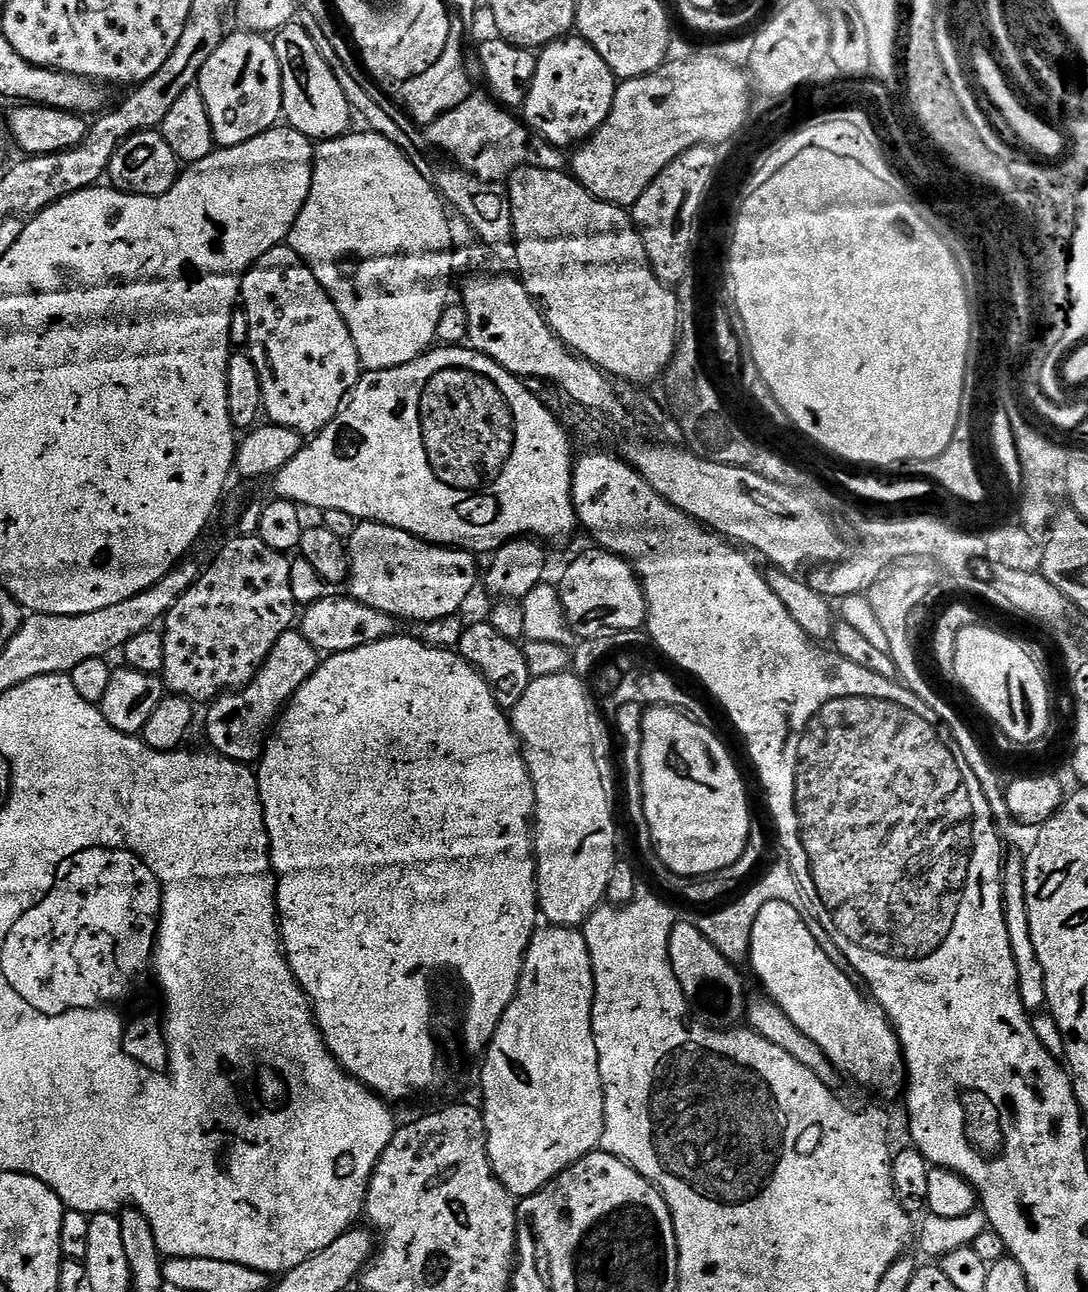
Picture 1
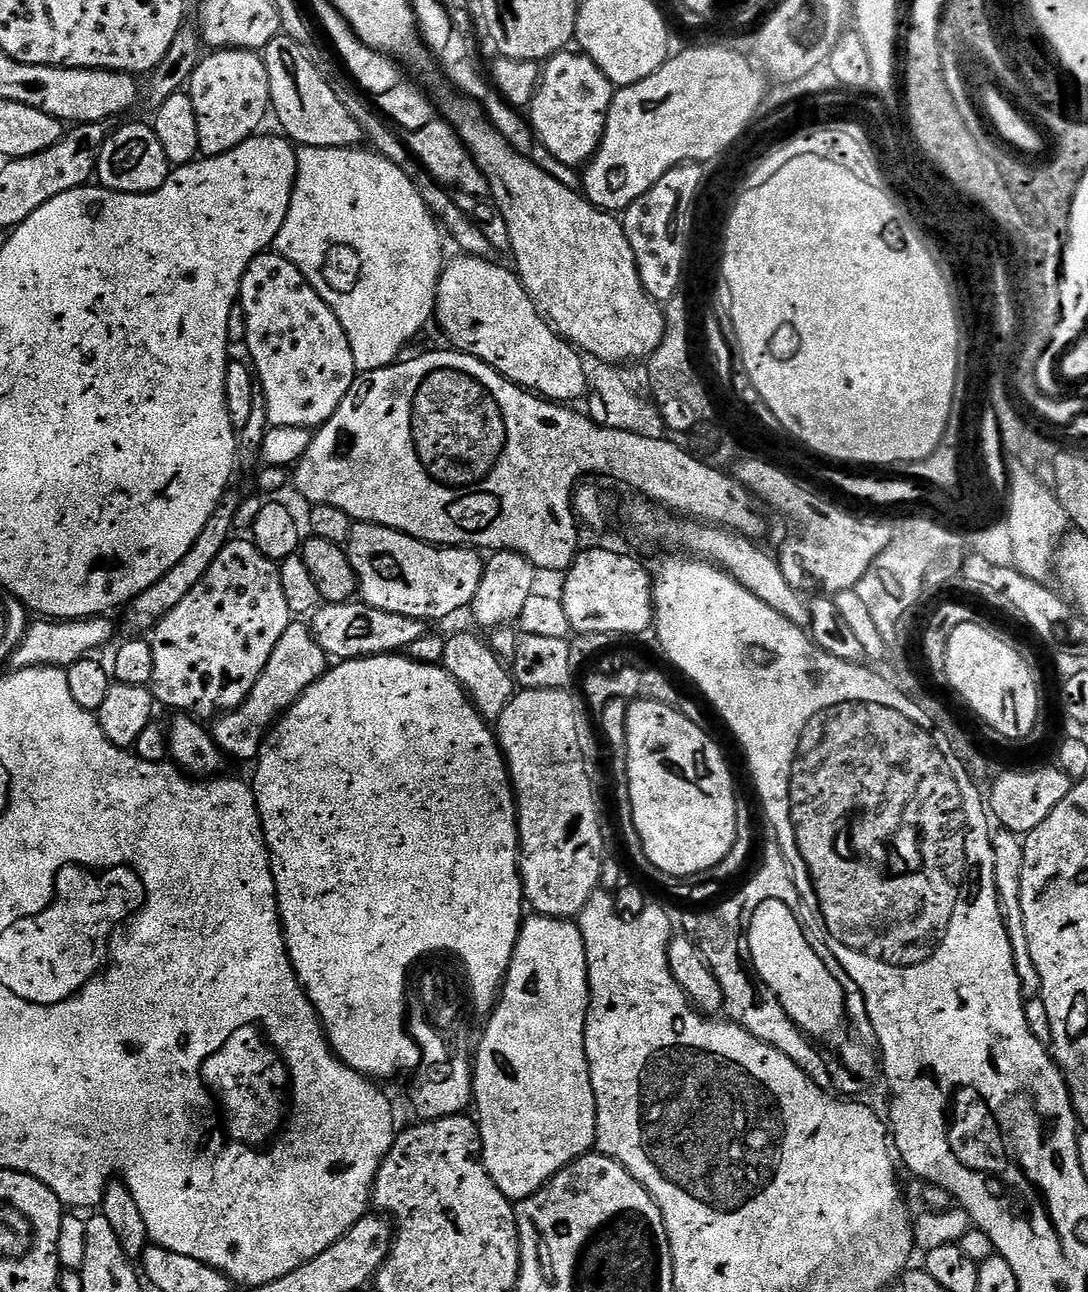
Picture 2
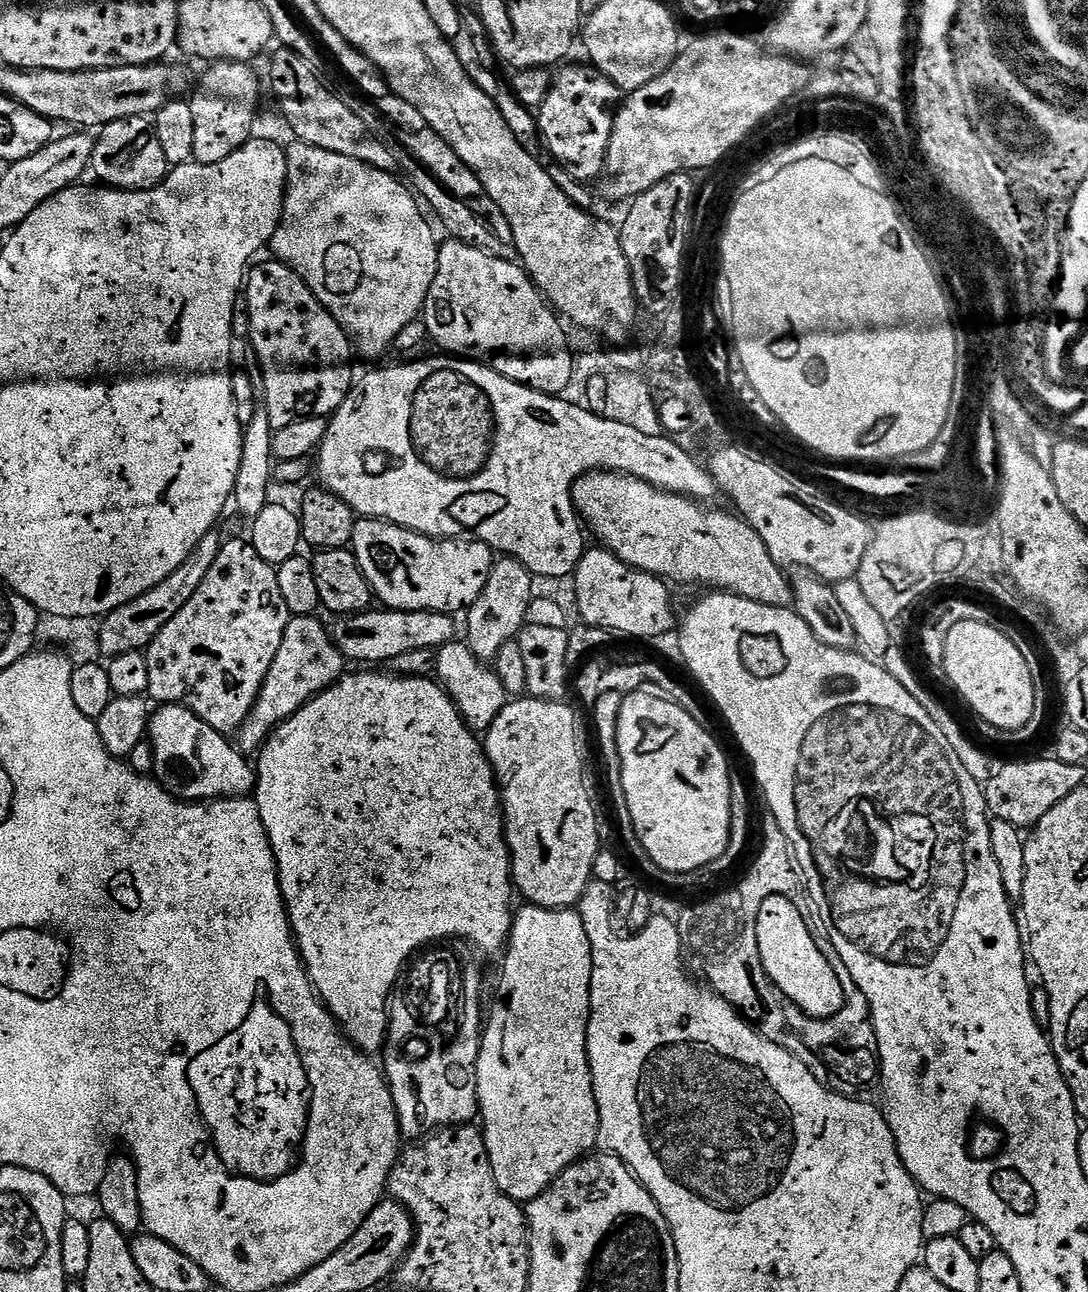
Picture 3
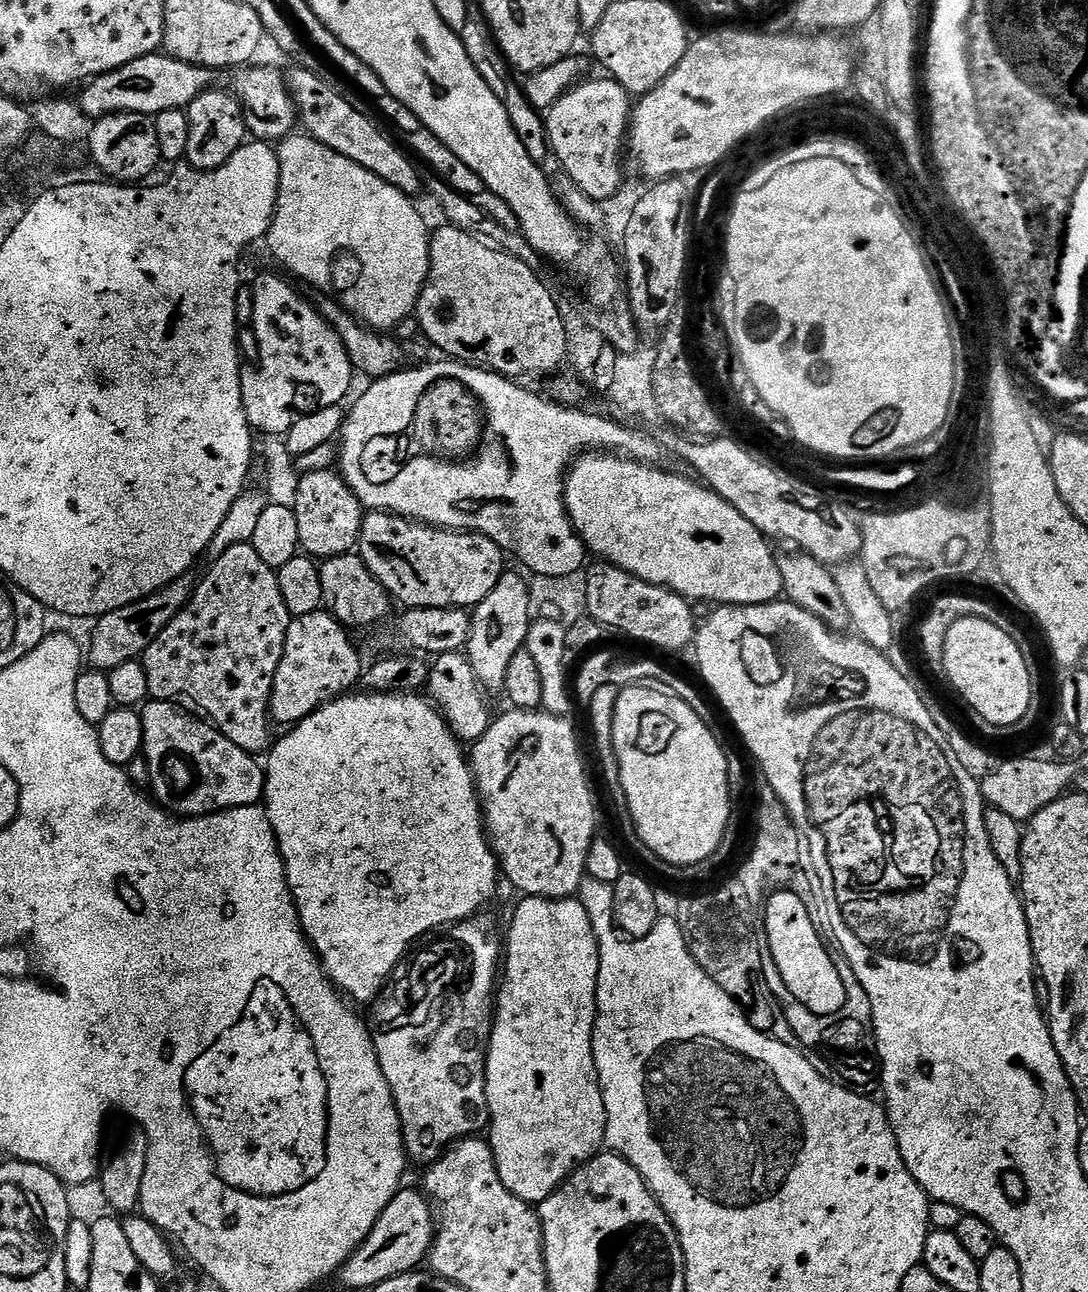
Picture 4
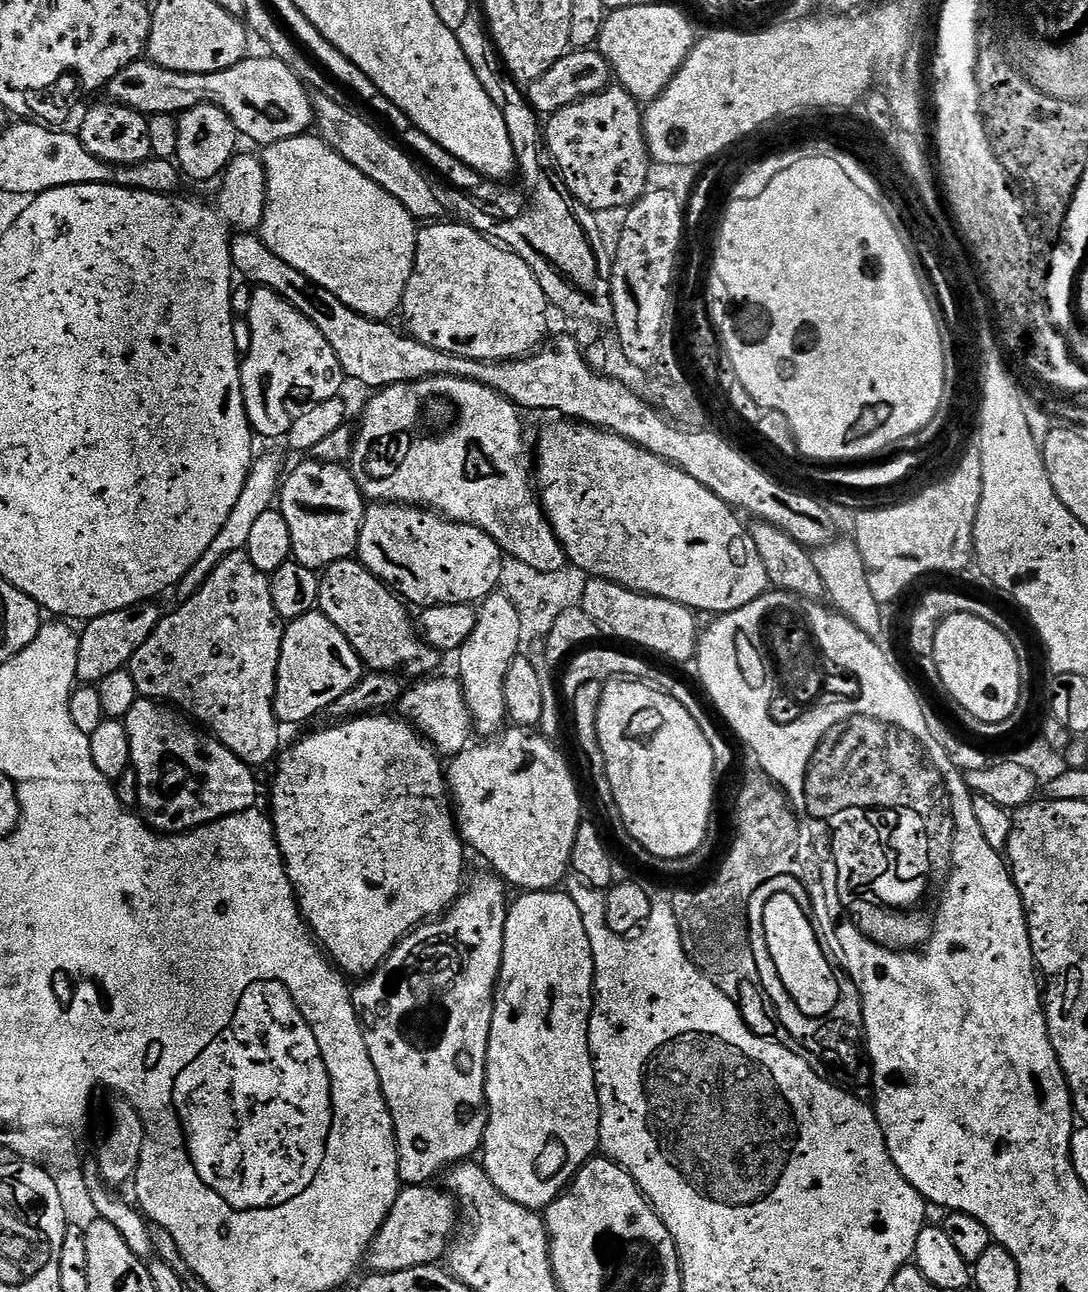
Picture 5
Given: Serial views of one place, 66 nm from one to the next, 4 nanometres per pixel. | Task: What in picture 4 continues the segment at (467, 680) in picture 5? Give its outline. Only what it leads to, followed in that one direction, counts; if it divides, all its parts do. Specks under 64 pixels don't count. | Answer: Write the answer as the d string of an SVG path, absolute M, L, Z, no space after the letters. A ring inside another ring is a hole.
M512 570L505 571L496 584L496 589L486 594L486 598L482 598L482 602L471 609L472 625L466 645L466 657L485 689L503 689L510 658L524 648L531 612L534 612L534 605L529 583Z

